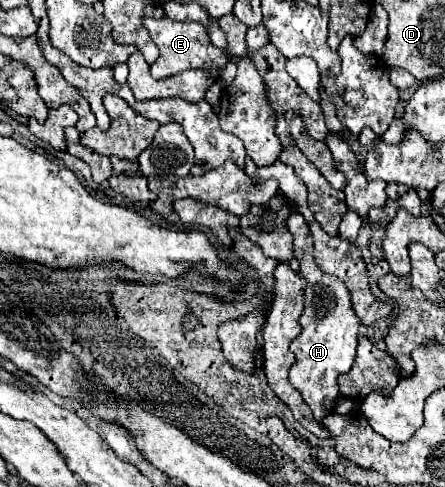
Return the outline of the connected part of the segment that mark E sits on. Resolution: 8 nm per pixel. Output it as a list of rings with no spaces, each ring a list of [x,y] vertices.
[[[162,17],[162,19],[146,19],[144,25],[150,31],[152,41],[160,49],[158,61],[150,67],[150,75],[154,79],[166,79],[166,77],[178,75],[186,69],[204,69],[214,79],[218,79],[220,71],[228,63],[228,55],[222,49],[212,47],[212,43],[208,39],[208,33],[206,33],[206,27],[202,23],[196,23],[196,21],[186,23],[186,21],[174,21],[170,17]]]

